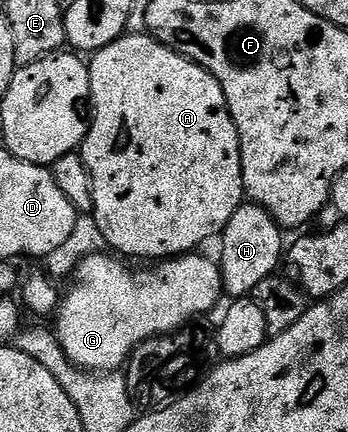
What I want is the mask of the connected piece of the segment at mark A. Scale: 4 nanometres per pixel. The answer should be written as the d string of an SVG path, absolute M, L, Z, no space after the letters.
M124 34L118 40L114 40L109 46L94 53L90 57L91 70L91 102L93 115L89 120L87 137L83 139L81 155L87 172L91 176L91 202L93 205L93 217L103 240L108 244L112 253L123 258L136 256L139 262L162 262L168 258L174 258L196 251L198 244L206 242L210 236L218 237L223 227L233 218L233 214L244 203L243 171L241 170L241 146L237 126L229 114L229 106L225 102L225 94L213 78L211 72L206 72L200 64L193 63L172 48L166 48L159 44L150 34Z

